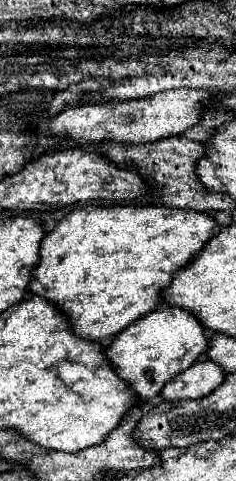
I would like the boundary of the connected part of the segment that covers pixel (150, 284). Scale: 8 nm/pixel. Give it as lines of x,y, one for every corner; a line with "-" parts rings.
85,205
85,207
75,207
71,213
67,213
59,225
45,235
43,245
41,245
41,263
37,265
33,279
31,279
31,293
37,293
53,303
57,303
57,307
61,311
65,311
65,315
69,317
69,321
73,321
73,329
79,337
85,339
93,339
93,341
105,341
111,335
119,335
123,329
127,329
131,323
135,323
137,319
145,317
147,313
155,311
161,303
163,303
163,291
171,285
175,273
183,267
187,267
197,253
203,249
203,245
215,235
217,231
217,221
207,215
207,213
199,213
199,211
179,211
179,209
167,209
167,207
157,207
157,205
145,205
145,207
135,207
135,205
111,205
111,207
101,207
101,205

